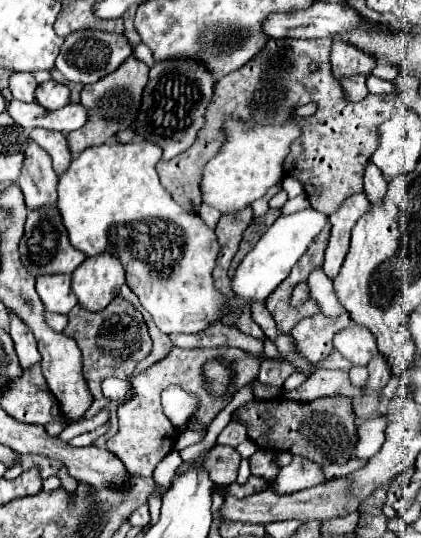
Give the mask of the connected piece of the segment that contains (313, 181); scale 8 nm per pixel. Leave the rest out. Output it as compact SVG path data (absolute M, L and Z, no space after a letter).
M330 38L270 40L250 64L220 78L214 88L214 98L206 108L206 124L202 132L198 132L194 146L190 146L182 156L172 158L170 162L158 162L156 166L160 182L172 198L186 210L198 214L202 204L202 170L222 146L222 126L226 118L234 116L246 122L278 124L290 118L292 108L308 102L314 102L318 112L310 118L298 120L302 136L292 144L290 154L284 160L284 176L298 178L304 184L310 204L324 214L334 214L348 196L362 192L366 164L378 148L378 128L396 112L396 94L368 94L360 102L348 102L342 84L334 78L330 68L330 46Z

